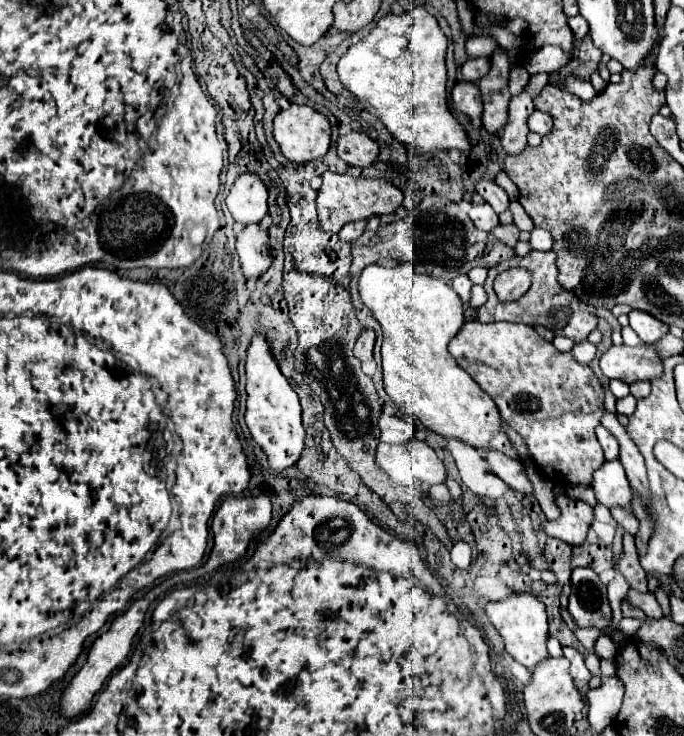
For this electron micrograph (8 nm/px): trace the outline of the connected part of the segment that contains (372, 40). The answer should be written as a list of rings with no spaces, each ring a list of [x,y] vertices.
[[[414,6],[404,14],[390,14],[378,20],[378,26],[358,44],[350,46],[348,52],[338,62],[340,82],[364,104],[364,108],[374,114],[396,140],[414,148],[416,152],[428,150],[468,150],[470,140],[458,120],[450,114],[446,106],[446,36],[442,34],[436,18],[428,14],[422,6]]]

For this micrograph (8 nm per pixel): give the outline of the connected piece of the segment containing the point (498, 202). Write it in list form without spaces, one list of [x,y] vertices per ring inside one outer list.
[[[480,178],[476,182],[476,192],[494,208],[494,212],[504,212],[508,208],[508,194],[494,182],[494,180],[484,180]]]

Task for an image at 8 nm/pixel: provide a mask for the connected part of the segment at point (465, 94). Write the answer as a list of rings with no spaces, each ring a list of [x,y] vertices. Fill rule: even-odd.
[[[456,82],[450,96],[452,96],[452,106],[456,112],[464,114],[470,120],[476,120],[482,116],[482,98],[476,84]]]

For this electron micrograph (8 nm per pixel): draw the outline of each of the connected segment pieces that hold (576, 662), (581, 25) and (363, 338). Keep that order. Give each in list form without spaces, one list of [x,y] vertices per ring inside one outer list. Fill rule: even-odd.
[[[564,648],[564,656],[570,660],[568,672],[570,672],[570,676],[572,676],[577,687],[587,685],[592,678],[592,674],[584,664],[584,656],[574,648]]]
[[[580,14],[568,18],[568,24],[570,24],[570,28],[572,28],[572,32],[574,32],[574,38],[576,38],[578,42],[588,34],[588,22],[586,22]]]
[[[362,330],[358,340],[356,340],[356,346],[354,346],[354,356],[360,360],[360,362],[368,362],[372,360],[372,348],[374,348],[374,330]]]

